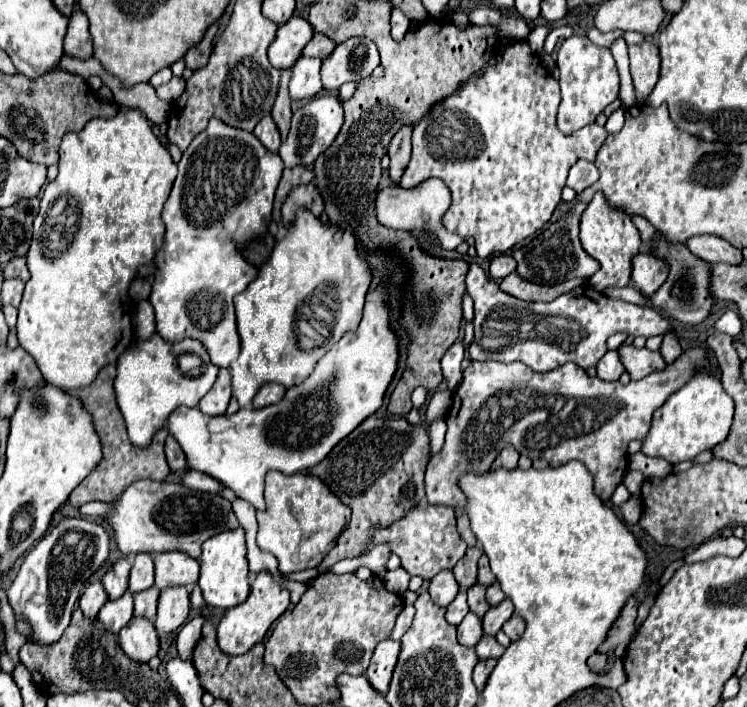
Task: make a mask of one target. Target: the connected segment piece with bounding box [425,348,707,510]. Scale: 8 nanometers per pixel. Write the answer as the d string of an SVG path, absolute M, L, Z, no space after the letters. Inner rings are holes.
M691 348L683 352L671 366L661 372L653 372L641 380L631 380L629 384L621 382L603 382L597 376L587 376L585 370L573 362L555 368L553 372L533 372L521 362L471 362L463 372L463 386L453 394L453 406L447 416L447 436L441 452L437 452L425 472L425 492L429 504L445 504L455 510L461 510L465 496L457 486L459 476L467 472L487 472L497 452L503 450L503 444L513 444L517 452L525 452L531 460L545 458L549 466L561 466L569 460L579 460L587 466L595 480L595 492L609 504L609 498L627 470L627 446L631 440L643 440L651 428L653 412L675 392L679 390L697 368L707 364L707 356L701 348Z

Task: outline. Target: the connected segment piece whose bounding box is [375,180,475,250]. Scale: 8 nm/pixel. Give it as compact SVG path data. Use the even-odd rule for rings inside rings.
M425 180L423 184L419 184L417 188L411 188L411 190L405 190L401 186L389 186L389 188L379 190L375 196L376 215L382 225L403 231L423 232L423 230L431 230L437 234L440 245L445 250L454 250L462 242L474 246L474 238L461 238L456 234L449 233L441 226L441 216L449 208L449 202L451 202L449 188L441 180Z

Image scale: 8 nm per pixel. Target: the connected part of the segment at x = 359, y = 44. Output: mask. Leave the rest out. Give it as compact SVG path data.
M349 38L331 52L321 64L321 80L325 90L339 90L345 82L369 78L379 66L377 46L369 38Z

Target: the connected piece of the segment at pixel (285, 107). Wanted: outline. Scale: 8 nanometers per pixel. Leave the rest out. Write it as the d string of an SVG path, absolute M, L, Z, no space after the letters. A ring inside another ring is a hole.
M281 70L281 84L279 84L279 92L277 92L277 98L275 98L275 104L271 110L271 116L277 124L283 140L285 140L285 136L289 132L289 124L291 124L291 98L289 98L289 90L287 90L289 76L291 76L289 70Z

